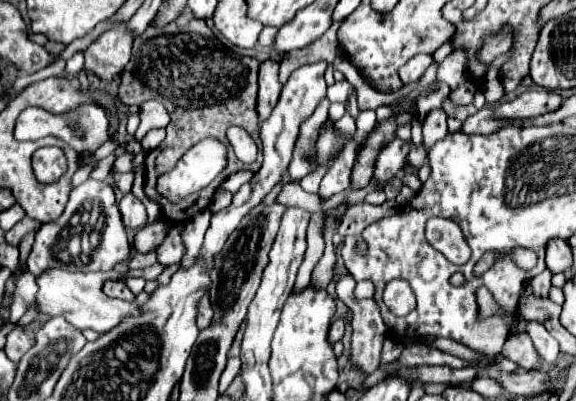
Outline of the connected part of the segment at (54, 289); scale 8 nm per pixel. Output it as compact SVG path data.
M49 269L43 273L43 277L37 277L39 293L37 293L35 305L39 305L41 313L45 313L47 317L61 315L77 329L93 329L97 333L107 333L113 327L117 327L123 319L139 317L143 313L141 307L137 305L137 301L121 301L121 299L107 297L103 293L103 285L106 280L118 279L124 275L125 273L119 273L115 269L107 272L75 271L75 273L63 271L63 269Z

